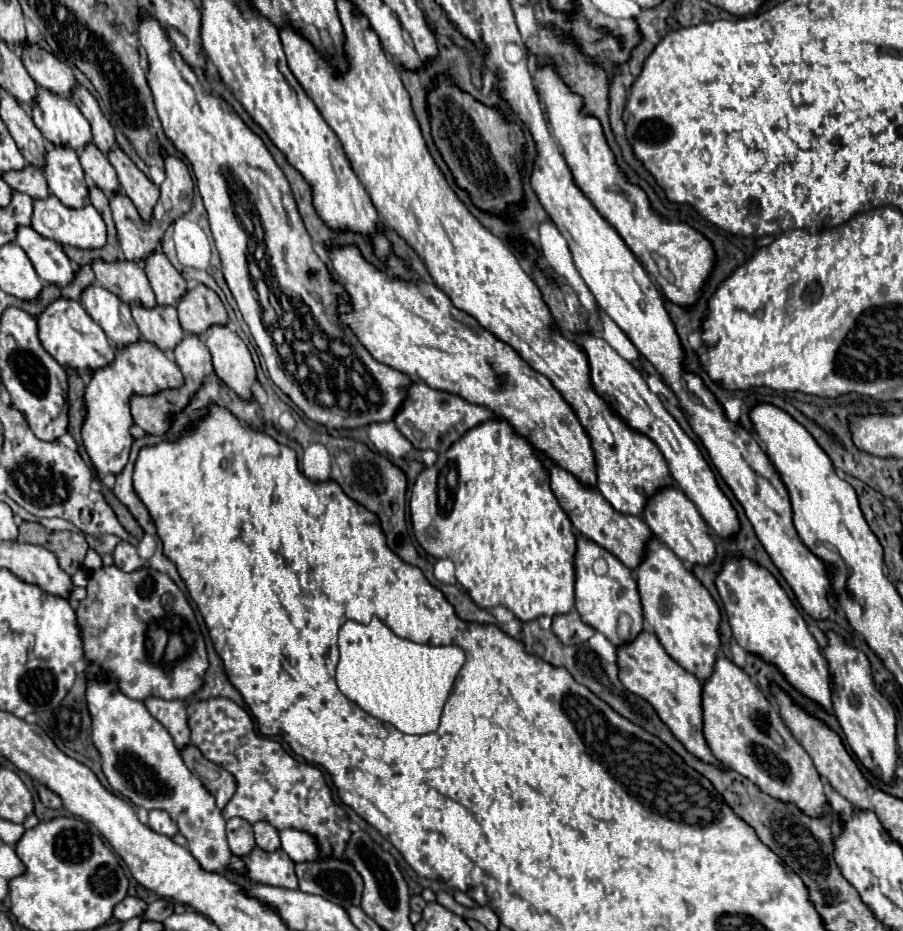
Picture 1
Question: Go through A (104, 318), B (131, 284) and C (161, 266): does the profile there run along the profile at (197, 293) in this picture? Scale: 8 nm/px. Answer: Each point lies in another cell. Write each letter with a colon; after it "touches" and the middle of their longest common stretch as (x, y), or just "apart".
A: apart
B: apart
C: touches (182, 295)

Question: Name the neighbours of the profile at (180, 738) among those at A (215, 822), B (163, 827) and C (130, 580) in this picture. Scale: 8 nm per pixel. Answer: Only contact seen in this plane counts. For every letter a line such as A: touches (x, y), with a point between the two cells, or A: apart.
A: touches (161, 724)
B: apart
C: touches (166, 699)

